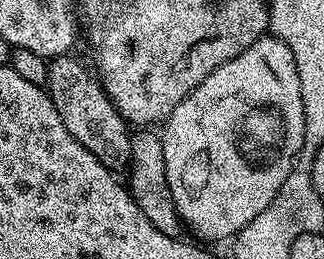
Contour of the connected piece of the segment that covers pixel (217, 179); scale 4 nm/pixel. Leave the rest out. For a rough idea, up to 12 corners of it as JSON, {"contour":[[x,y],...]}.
{"contour":[[259,37],[161,126],[183,226],[233,238],[306,145],[292,51]]}

